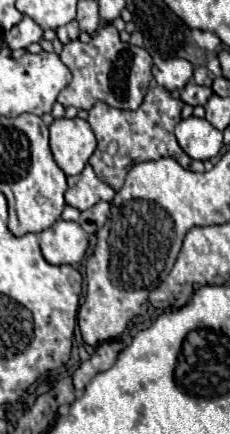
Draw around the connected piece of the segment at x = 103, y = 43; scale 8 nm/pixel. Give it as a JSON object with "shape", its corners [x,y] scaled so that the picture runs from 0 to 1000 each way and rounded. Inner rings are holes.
{"shape":[[[487,55],[426,65],[383,101],[357,101],[348,92],[296,97],[261,120],[261,138],[304,157],[322,175],[313,189],[252,217],[252,235],[270,244],[391,253],[426,230],[443,230],[487,249],[591,253],[617,240],[626,217],[661,184],[652,124],[626,111],[539,101],[513,88],[513,69]]]}

